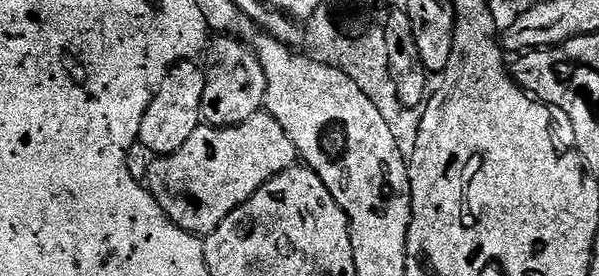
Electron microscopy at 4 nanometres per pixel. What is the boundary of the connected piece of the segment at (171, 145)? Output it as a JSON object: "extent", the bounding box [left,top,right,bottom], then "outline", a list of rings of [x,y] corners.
{"extent":[138,59,206,155],"outline":[[[186,59],[171,66],[151,106],[147,108],[145,119],[141,123],[138,144],[144,145],[151,155],[162,155],[177,151],[197,131],[204,120],[202,101],[205,95],[206,75],[202,64]]]}

